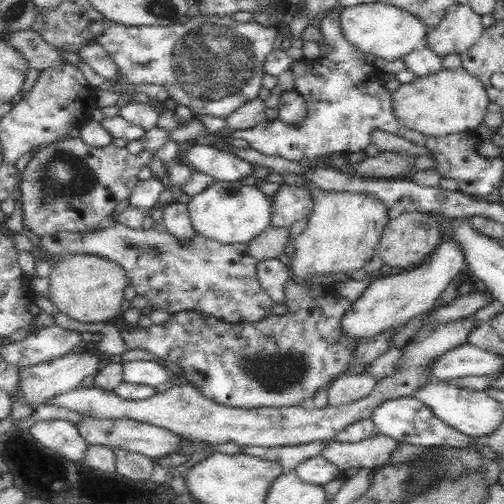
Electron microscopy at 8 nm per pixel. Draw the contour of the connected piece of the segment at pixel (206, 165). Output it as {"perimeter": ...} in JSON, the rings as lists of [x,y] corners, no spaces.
{"perimeter":[[[205,141],[193,142],[184,155],[189,167],[212,176],[216,181],[240,181],[252,176],[255,169],[253,164]]]}

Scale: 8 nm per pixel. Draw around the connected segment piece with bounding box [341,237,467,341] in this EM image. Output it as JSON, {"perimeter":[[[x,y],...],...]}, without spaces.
{"perimeter":[[[451,237],[442,242],[426,261],[383,278],[374,279],[362,295],[357,298],[351,307],[342,315],[341,333],[350,338],[359,338],[364,341],[370,336],[386,332],[394,326],[402,326],[411,318],[428,312],[446,290],[446,286],[456,278],[458,272],[466,271],[466,257],[460,251],[458,243]]]}

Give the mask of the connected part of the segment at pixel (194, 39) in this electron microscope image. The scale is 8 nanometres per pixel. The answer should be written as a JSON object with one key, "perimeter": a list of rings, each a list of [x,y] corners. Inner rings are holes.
{"perimeter":[[[231,14],[196,15],[187,18],[186,23],[173,22],[167,26],[124,26],[111,21],[93,20],[89,24],[90,34],[114,59],[119,77],[111,83],[114,86],[140,86],[140,84],[160,84],[167,88],[170,98],[178,105],[187,106],[193,114],[216,116],[226,119],[246,102],[258,97],[262,87],[263,66],[266,56],[276,48],[276,29],[266,21],[248,23],[236,21]]]}

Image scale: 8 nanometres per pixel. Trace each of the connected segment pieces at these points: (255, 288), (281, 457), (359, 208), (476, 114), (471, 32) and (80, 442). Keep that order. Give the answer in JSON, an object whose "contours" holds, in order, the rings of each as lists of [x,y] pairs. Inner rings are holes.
{"contours":[[[[114,222],[93,231],[62,231],[56,232],[56,234],[46,234],[40,238],[40,244],[42,250],[46,251],[46,255],[49,257],[90,254],[116,262],[125,270],[129,284],[134,286],[138,295],[147,298],[147,305],[153,305],[154,311],[159,310],[172,314],[193,310],[229,323],[242,321],[254,323],[272,314],[270,308],[274,304],[271,296],[268,296],[268,293],[258,282],[257,266],[259,261],[248,253],[248,243],[222,244],[201,234],[194,234],[186,240],[178,240],[165,229],[163,222],[153,224],[150,229],[143,227],[134,229]]],[[[335,439],[331,440],[322,440],[322,441],[314,441],[309,443],[304,443],[301,445],[294,445],[294,446],[275,446],[272,448],[266,448],[266,447],[259,447],[259,446],[241,446],[241,452],[244,454],[248,454],[250,456],[256,456],[258,458],[261,458],[262,460],[268,460],[270,462],[277,462],[282,468],[286,469],[288,472],[294,470],[300,462],[308,460],[309,458],[315,457],[320,455],[320,451],[328,444],[330,441],[336,441]]],[[[303,178],[308,185],[311,198],[314,200],[311,215],[307,217],[304,230],[294,240],[295,254],[290,258],[287,265],[291,270],[291,279],[299,285],[312,276],[324,276],[324,274],[335,274],[336,272],[352,273],[364,269],[365,264],[376,255],[382,232],[386,223],[390,220],[390,210],[384,206],[382,201],[368,195],[352,192],[324,191],[318,188],[309,178]]],[[[464,67],[452,70],[442,68],[430,76],[416,77],[410,83],[401,84],[391,96],[398,123],[424,137],[475,132],[484,121],[490,102],[483,84]]],[[[455,2],[448,8],[446,16],[440,21],[440,24],[429,30],[423,46],[428,46],[440,57],[460,57],[465,50],[474,46],[481,37],[484,30],[481,20],[481,15],[476,14],[470,8],[469,3],[461,5]]],[[[64,419],[38,421],[29,431],[44,448],[72,462],[83,462],[89,444],[73,422]]]]}

